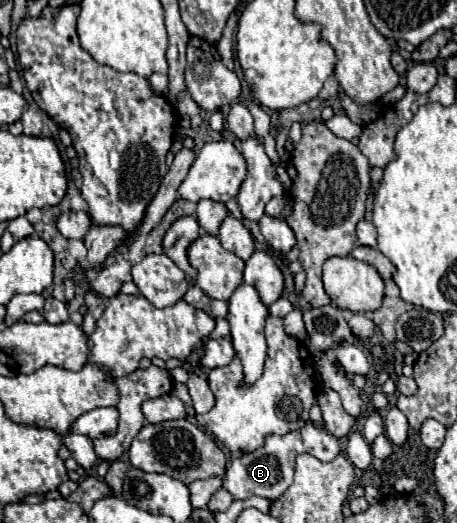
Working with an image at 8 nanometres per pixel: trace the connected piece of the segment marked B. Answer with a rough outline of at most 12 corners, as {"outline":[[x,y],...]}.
{"outline":[[308,421],[232,461],[222,489],[274,501],[292,485],[294,459],[332,461],[340,443]]}

